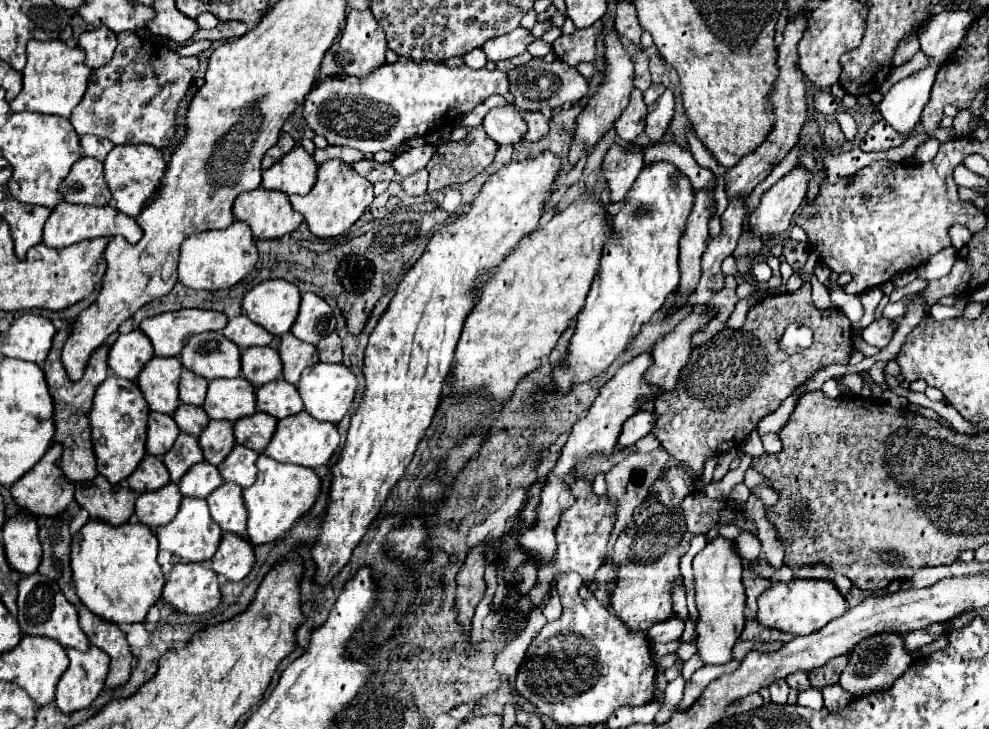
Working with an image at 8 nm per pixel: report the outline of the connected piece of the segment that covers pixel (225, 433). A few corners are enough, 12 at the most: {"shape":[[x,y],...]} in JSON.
{"shape":[[214,421],[198,437],[204,461],[218,465],[234,447],[230,421]]}

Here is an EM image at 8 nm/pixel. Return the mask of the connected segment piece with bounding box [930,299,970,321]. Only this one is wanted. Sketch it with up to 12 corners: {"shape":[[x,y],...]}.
{"shape":[[960,299],[956,307],[936,303],[930,315],[938,321],[960,317],[970,299]]}

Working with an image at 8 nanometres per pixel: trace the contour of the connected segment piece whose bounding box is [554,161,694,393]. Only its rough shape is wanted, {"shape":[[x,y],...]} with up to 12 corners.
{"shape":[[642,169],[612,219],[556,389],[584,383],[678,289],[694,189]]}

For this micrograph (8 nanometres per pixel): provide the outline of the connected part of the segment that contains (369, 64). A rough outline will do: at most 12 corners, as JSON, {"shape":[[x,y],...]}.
{"shape":[[352,9],[334,59],[362,77],[384,63],[370,9]]}

